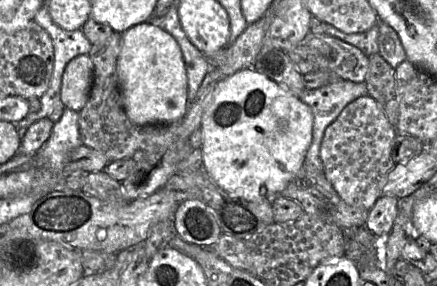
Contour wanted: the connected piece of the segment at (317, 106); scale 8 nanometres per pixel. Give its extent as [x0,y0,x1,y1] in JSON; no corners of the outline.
[300,80,367,171]

